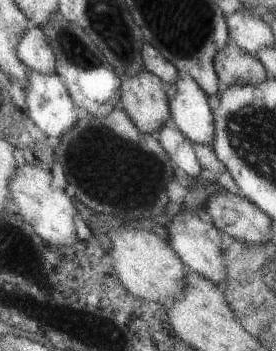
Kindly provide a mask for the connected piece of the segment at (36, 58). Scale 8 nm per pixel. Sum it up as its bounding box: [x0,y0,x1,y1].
[16,25,56,74]

